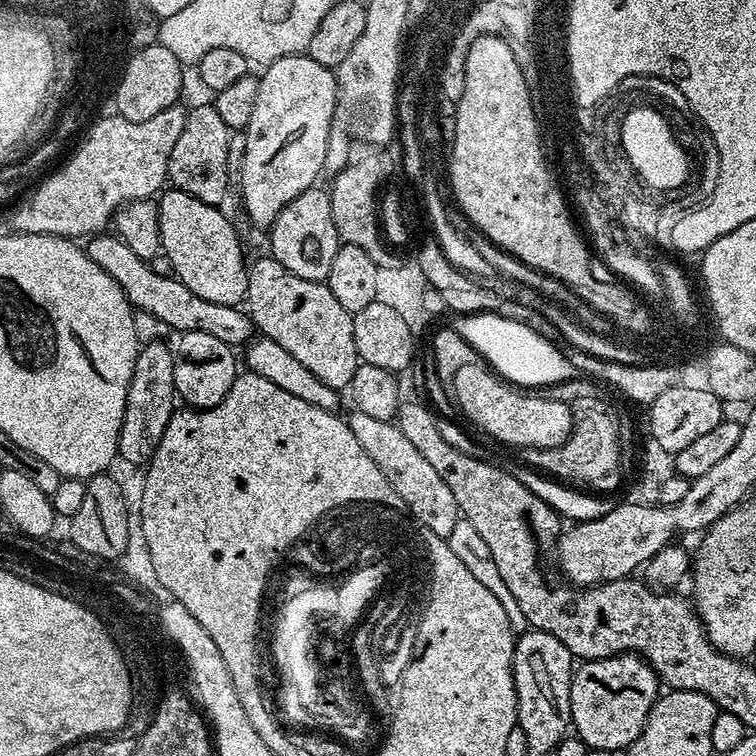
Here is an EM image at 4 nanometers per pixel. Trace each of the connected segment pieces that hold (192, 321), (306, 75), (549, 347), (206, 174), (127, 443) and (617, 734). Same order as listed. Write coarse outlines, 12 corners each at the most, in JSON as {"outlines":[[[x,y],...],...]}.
{"outlines":[[[119,236],[84,249],[135,309],[177,333],[200,330],[233,348],[256,330],[235,305],[208,302],[156,274]],[[307,54],[259,77],[238,173],[263,230],[324,172],[335,71]],[[491,311],[456,332],[497,376],[532,390],[577,375],[530,326]],[[211,104],[184,118],[168,180],[223,205],[230,130]],[[173,349],[136,354],[118,456],[147,465],[178,404]],[[631,652],[573,671],[571,727],[589,750],[619,753],[661,695]]]}

